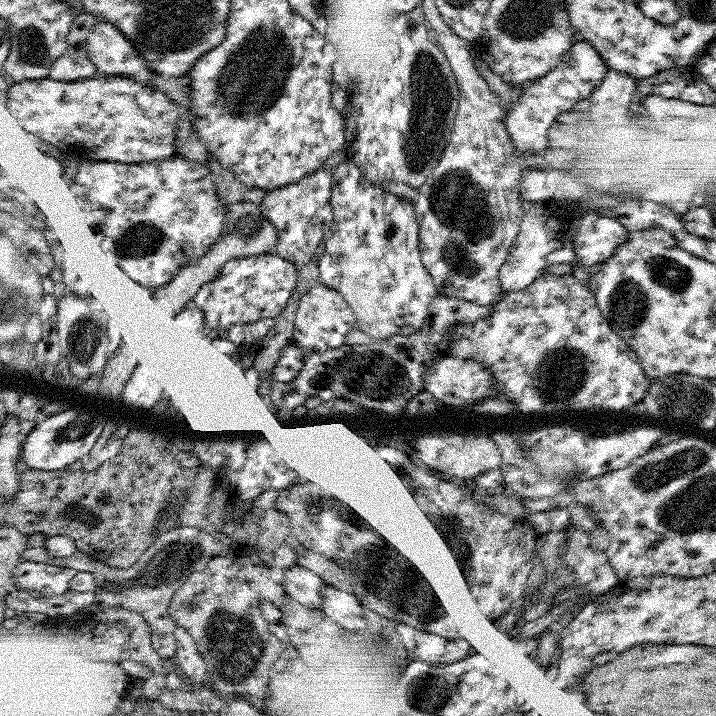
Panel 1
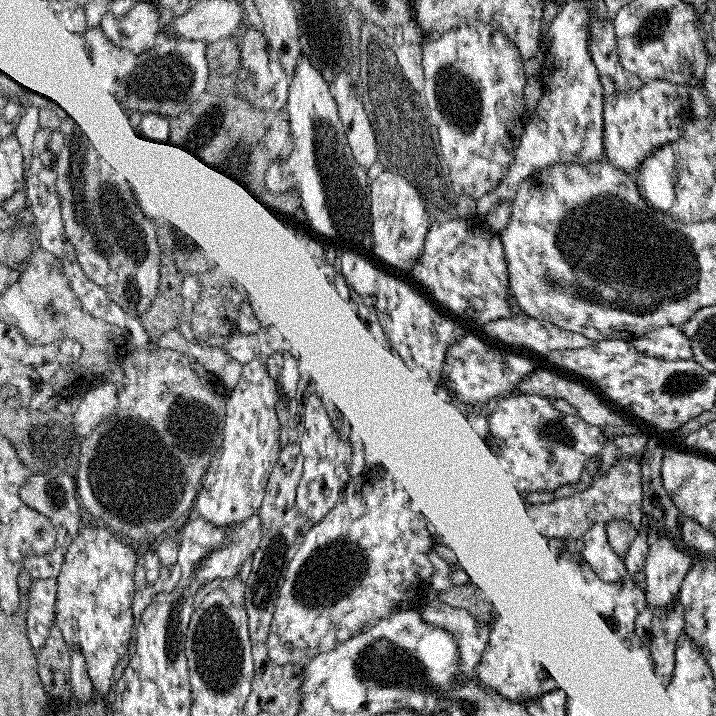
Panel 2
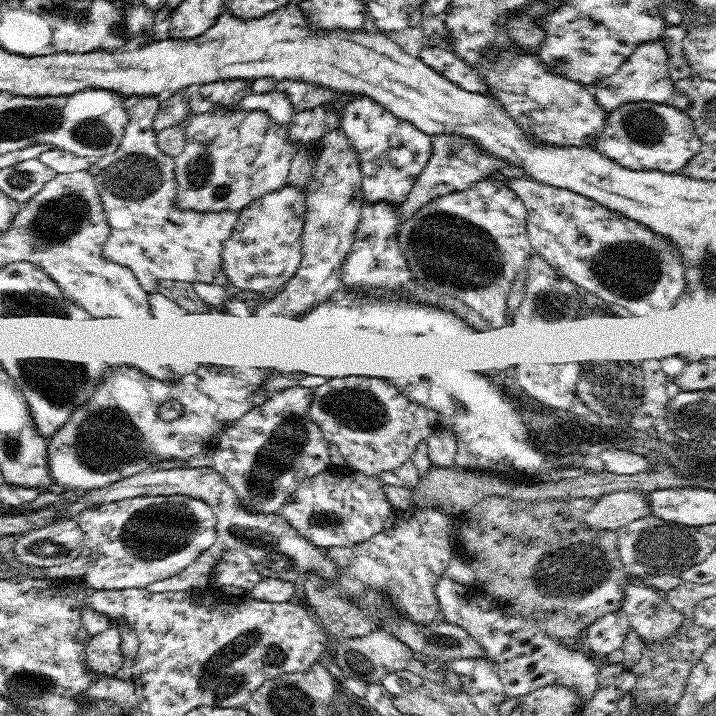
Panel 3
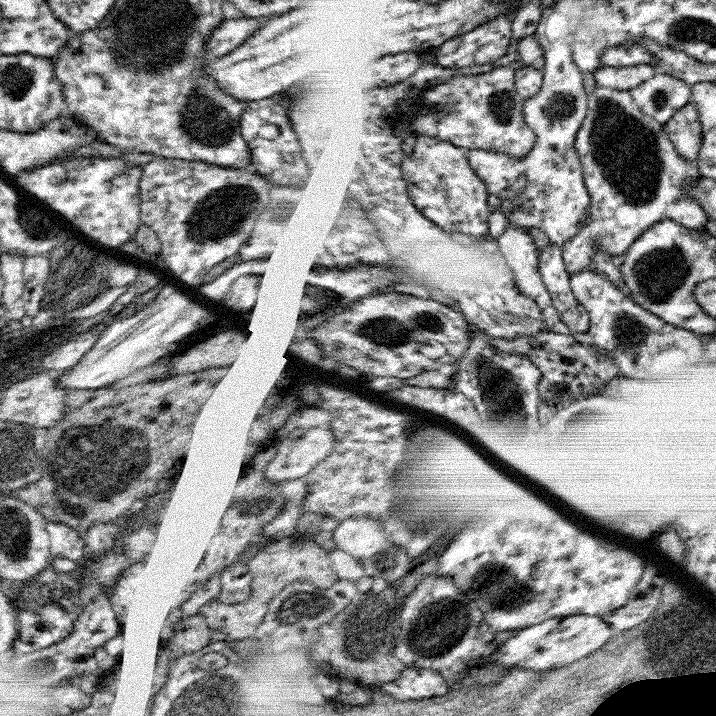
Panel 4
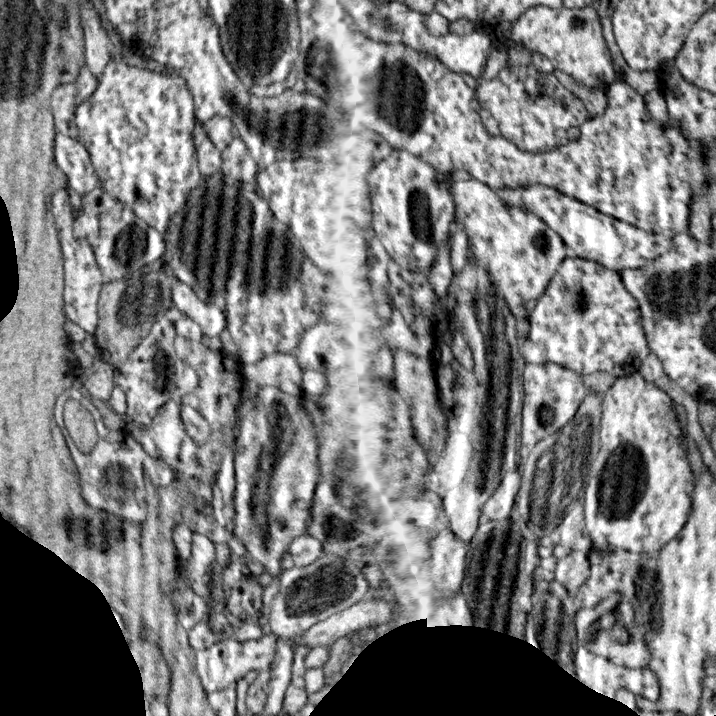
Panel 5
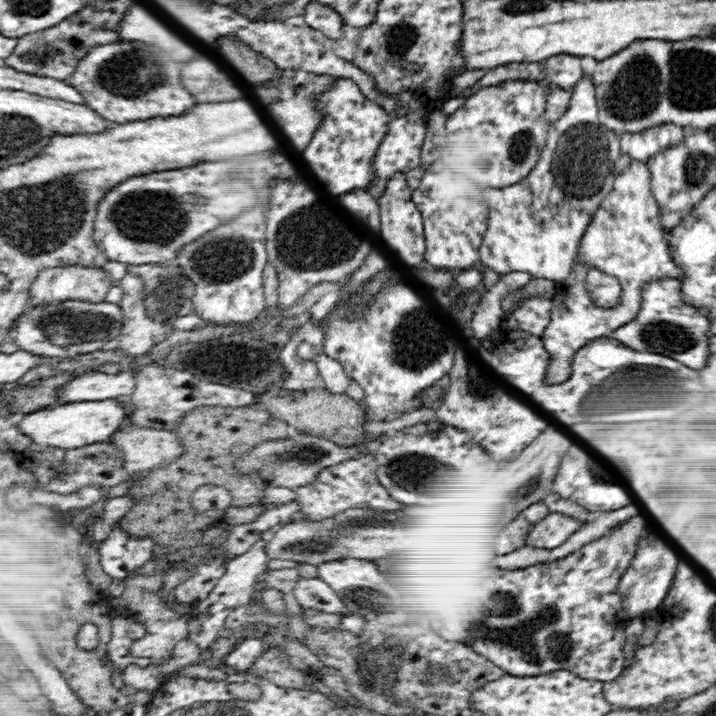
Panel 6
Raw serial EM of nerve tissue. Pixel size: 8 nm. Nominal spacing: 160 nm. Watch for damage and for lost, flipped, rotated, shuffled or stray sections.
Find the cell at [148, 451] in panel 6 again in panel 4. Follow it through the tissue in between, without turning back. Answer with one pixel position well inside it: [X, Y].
[36, 401]

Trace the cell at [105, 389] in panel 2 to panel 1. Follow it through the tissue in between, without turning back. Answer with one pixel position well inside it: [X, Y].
[345, 610]

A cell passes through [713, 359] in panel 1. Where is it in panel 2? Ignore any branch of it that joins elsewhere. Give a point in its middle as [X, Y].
[396, 664]

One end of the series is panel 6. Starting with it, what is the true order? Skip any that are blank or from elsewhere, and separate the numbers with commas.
6, 3, 4, 5, 2, 1

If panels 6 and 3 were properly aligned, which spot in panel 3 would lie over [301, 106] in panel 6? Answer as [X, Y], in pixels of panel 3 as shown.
[444, 99]

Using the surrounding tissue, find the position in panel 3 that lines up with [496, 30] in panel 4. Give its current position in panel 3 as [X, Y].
[203, 85]

